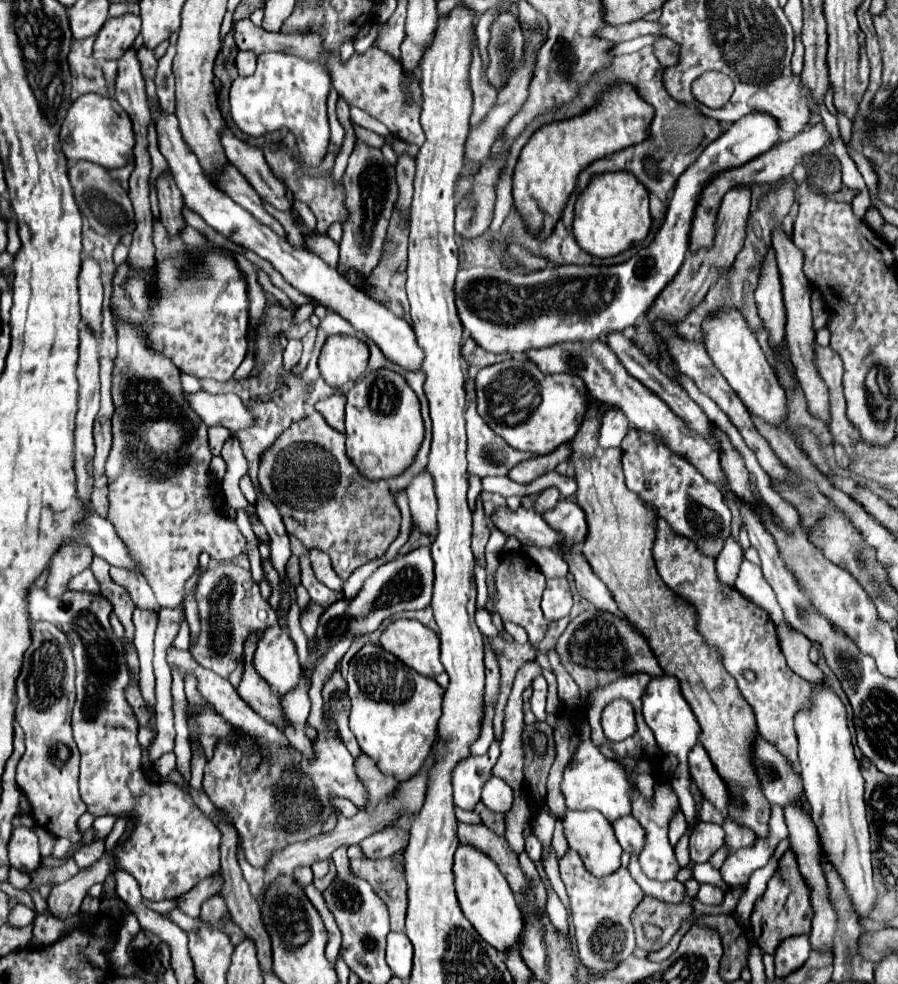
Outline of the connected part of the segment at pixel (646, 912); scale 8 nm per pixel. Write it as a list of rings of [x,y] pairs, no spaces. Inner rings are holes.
[[[645,896],[637,910],[633,912],[633,926],[637,934],[637,942],[645,950],[659,950],[663,948],[669,938],[679,930],[681,922],[691,916],[691,906],[689,904],[665,904],[663,900],[657,900],[653,896]],[[643,924],[655,924],[661,928],[661,936],[657,940],[647,940],[643,938],[645,934],[641,932]]]

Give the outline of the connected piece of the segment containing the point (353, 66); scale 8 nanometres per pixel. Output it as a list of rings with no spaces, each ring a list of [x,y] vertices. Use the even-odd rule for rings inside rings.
[[[371,46],[367,50],[367,54],[353,54],[353,58],[343,64],[339,60],[339,56],[331,56],[329,62],[329,70],[331,70],[331,78],[333,78],[333,88],[339,92],[341,98],[345,98],[345,102],[349,106],[357,106],[361,110],[365,110],[367,114],[371,114],[373,118],[377,118],[379,122],[383,122],[399,140],[405,140],[409,144],[417,144],[421,146],[425,142],[425,134],[423,128],[419,124],[419,112],[421,108],[417,106],[417,100],[421,96],[419,86],[411,86],[411,96],[413,102],[405,104],[405,88],[403,88],[403,68],[401,62],[391,58],[387,52]]]

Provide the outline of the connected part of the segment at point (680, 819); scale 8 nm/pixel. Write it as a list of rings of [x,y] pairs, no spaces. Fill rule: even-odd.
[[[677,812],[675,818],[669,824],[669,842],[671,842],[671,846],[677,846],[679,838],[685,834],[685,830],[687,830],[685,816],[683,816],[683,812]]]

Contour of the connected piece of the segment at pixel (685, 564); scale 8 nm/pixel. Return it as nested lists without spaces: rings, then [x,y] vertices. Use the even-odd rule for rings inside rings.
[[[665,520],[657,522],[657,540],[655,540],[655,548],[653,548],[653,556],[655,556],[655,564],[657,570],[663,578],[663,582],[675,590],[681,598],[685,598],[687,602],[693,604],[693,608],[697,610],[697,618],[699,618],[699,634],[707,640],[709,646],[717,646],[723,654],[723,664],[727,668],[727,672],[737,680],[737,686],[743,694],[743,698],[753,706],[755,716],[757,716],[757,728],[759,734],[765,740],[771,740],[771,744],[777,746],[777,750],[789,760],[789,764],[793,764],[797,768],[799,758],[797,758],[797,734],[795,734],[795,726],[793,726],[793,718],[797,712],[801,710],[809,710],[811,708],[811,684],[797,676],[785,662],[785,656],[781,652],[779,646],[779,636],[777,636],[777,626],[771,620],[769,612],[765,612],[761,606],[757,606],[755,602],[751,602],[749,598],[745,598],[739,590],[723,584],[717,578],[715,572],[715,558],[705,556],[697,544],[693,544],[693,540],[685,540],[685,536],[675,534],[669,524],[665,524]],[[751,670],[755,674],[755,682],[747,682],[743,678],[743,672]]]

